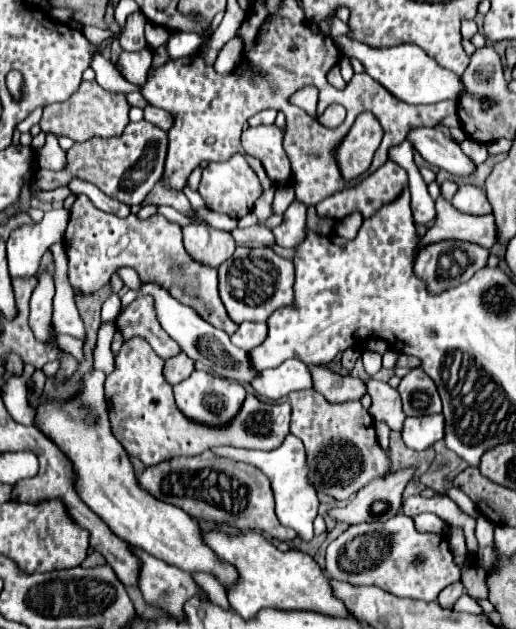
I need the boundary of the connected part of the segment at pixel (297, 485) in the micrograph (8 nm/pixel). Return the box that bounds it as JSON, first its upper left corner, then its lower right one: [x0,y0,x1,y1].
[212,434,318,542]

